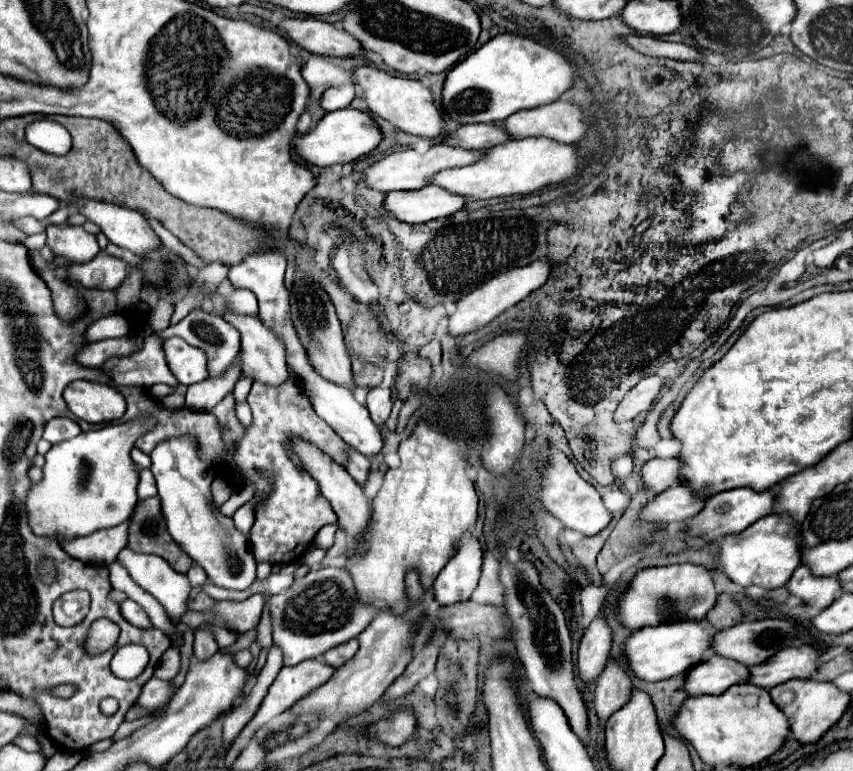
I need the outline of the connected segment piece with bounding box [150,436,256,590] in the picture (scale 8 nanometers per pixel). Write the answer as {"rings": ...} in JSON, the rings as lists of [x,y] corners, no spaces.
{"rings":[[[178,436],[162,440],[150,454],[162,514],[172,538],[198,562],[208,574],[210,582],[230,590],[246,590],[256,578],[256,560],[248,536],[236,530],[232,518],[224,516],[212,502],[210,484],[216,476],[210,462],[200,458],[200,448],[194,436]]]}

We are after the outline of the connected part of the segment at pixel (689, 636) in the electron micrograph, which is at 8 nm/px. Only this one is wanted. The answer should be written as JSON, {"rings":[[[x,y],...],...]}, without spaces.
{"rings":[[[682,620],[682,622],[672,622],[672,624],[640,628],[626,638],[622,650],[636,678],[646,680],[646,682],[658,682],[676,674],[684,674],[692,666],[708,658],[710,642],[712,642],[712,632],[708,632],[702,626],[702,622]]]}

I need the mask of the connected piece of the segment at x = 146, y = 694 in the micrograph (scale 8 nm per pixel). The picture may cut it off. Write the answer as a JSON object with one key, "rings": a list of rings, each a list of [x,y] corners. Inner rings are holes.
{"rings":[[[150,678],[142,688],[138,704],[144,706],[144,708],[162,708],[162,706],[168,704],[170,698],[172,698],[170,682],[158,680],[158,678]]]}

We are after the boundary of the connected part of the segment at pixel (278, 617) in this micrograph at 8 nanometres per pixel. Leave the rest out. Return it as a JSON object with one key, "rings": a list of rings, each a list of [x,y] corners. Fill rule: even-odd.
{"rings":[[[344,568],[310,570],[288,590],[270,596],[268,612],[272,618],[274,644],[282,650],[284,666],[318,658],[330,648],[356,638],[374,618],[374,608],[358,602],[352,578]]]}

